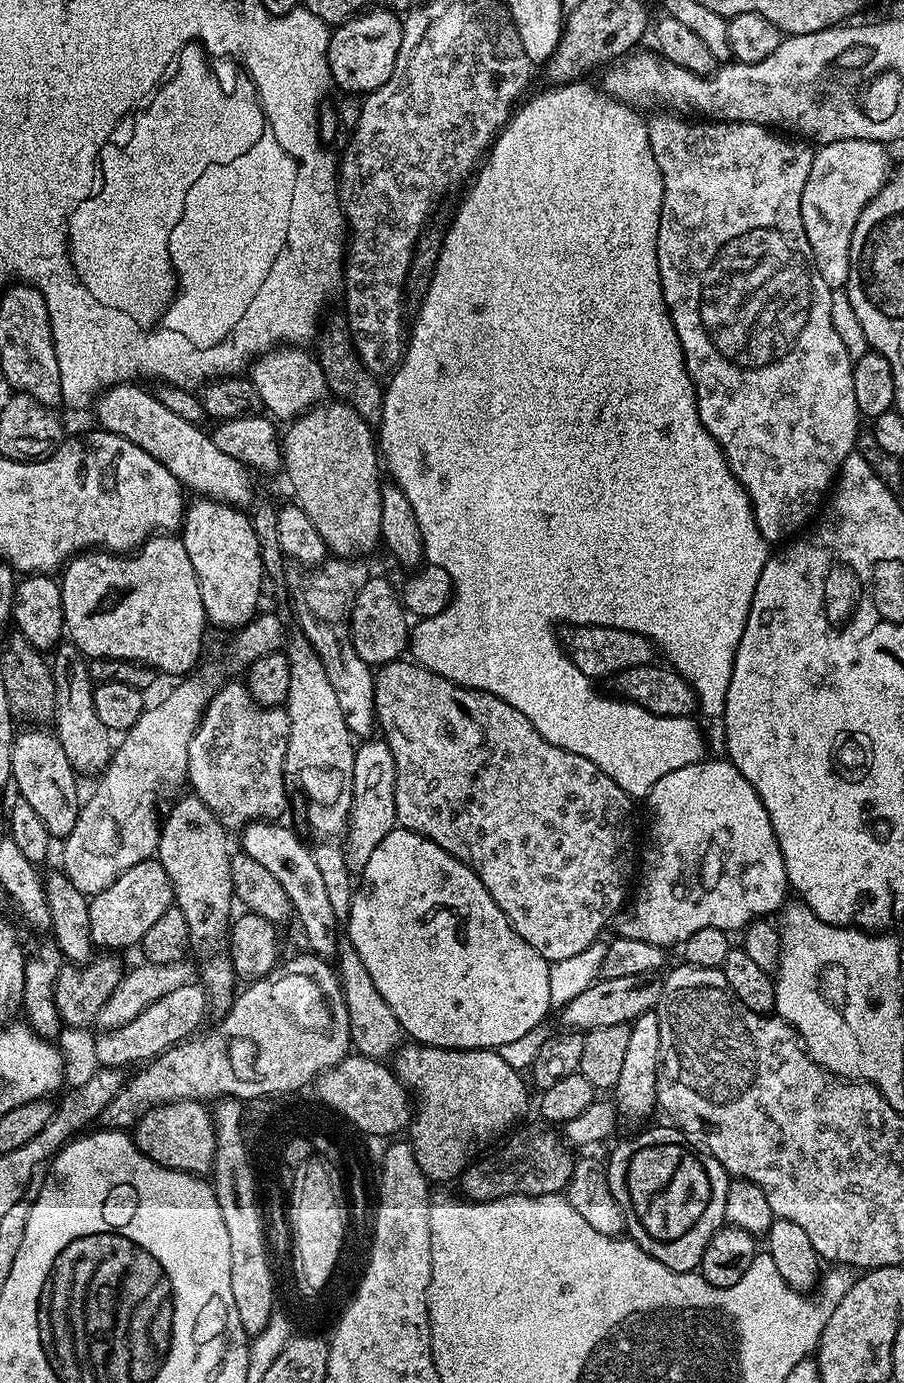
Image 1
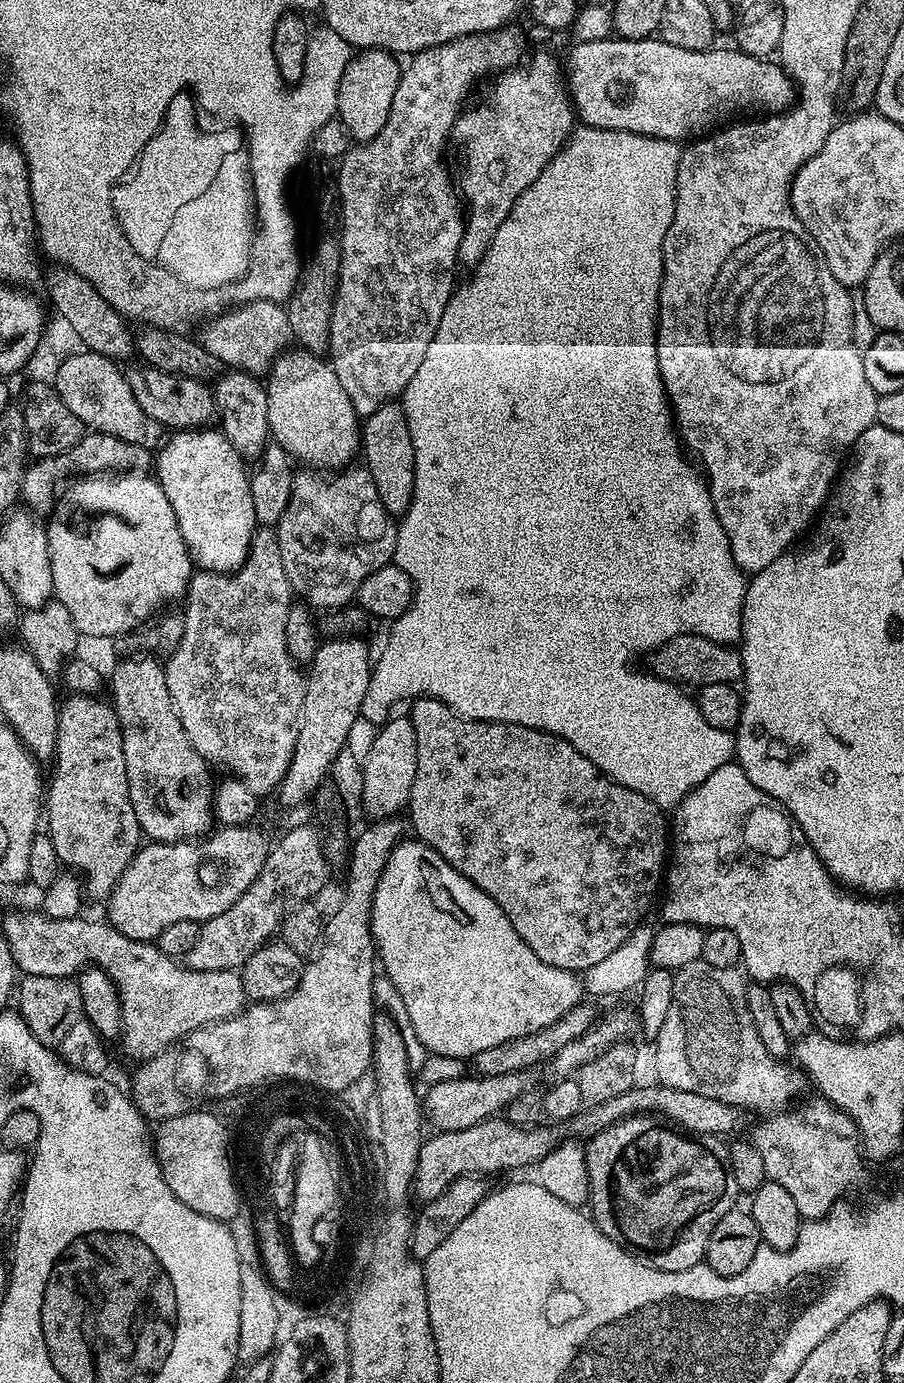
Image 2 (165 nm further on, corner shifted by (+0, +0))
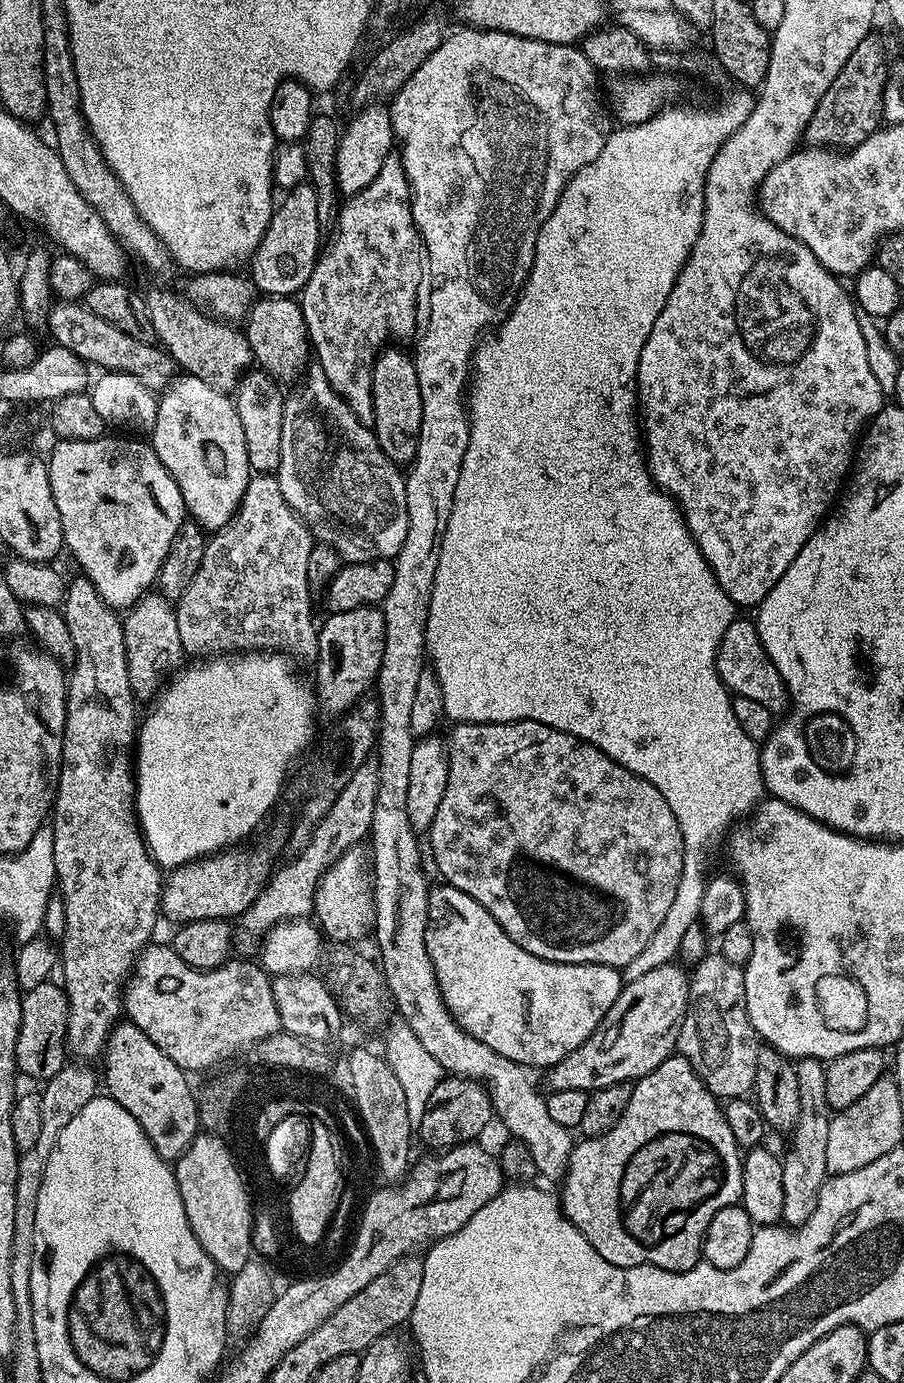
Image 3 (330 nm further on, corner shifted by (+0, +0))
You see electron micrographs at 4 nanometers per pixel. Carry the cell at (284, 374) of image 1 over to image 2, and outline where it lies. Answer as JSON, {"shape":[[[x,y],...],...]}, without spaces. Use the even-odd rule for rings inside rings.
{"shape":[[[251,300],[245,304],[235,305],[213,315],[204,326],[204,333],[199,333],[198,339],[206,351],[220,359],[221,365],[232,370],[248,372],[251,376],[263,377],[271,369],[272,363],[275,362],[277,356],[289,347],[292,340],[288,309],[283,303],[274,300]]]}

